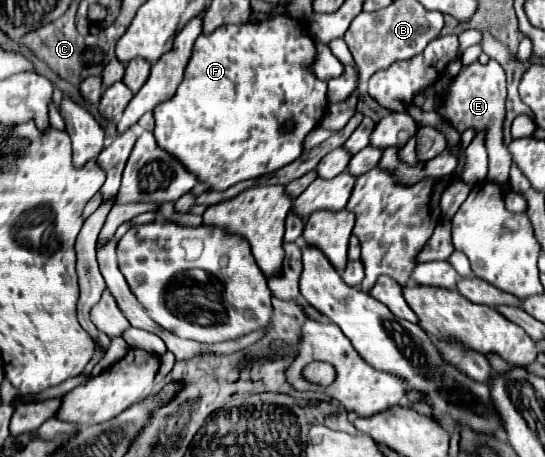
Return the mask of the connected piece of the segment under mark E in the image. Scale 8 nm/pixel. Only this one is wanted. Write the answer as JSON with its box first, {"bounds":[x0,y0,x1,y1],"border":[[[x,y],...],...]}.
{"bounds":[437,60,511,182],"border":[[[489,60],[487,64],[473,62],[463,66],[461,72],[453,78],[447,88],[447,96],[441,100],[437,114],[447,120],[459,134],[467,128],[475,132],[485,132],[485,148],[489,154],[489,171],[486,179],[491,182],[507,182],[511,168],[511,152],[503,142],[503,120],[505,120],[505,100],[507,100],[507,80],[505,70],[497,60]]]}

